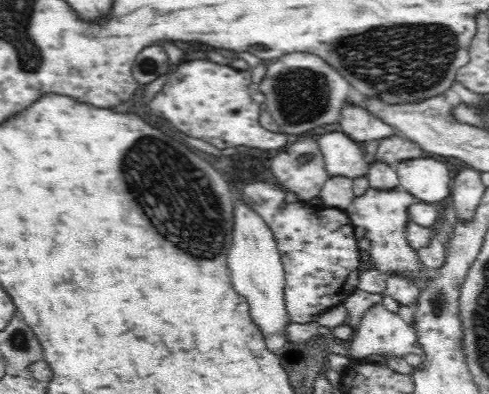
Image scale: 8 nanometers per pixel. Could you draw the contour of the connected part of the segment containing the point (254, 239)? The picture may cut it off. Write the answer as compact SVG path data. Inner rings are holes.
M243 201L235 205L233 247L228 250L229 270L234 290L248 301L253 323L265 336L278 336L289 343L287 326L291 323L284 302L285 268L278 253L278 245L265 221L251 211Z

